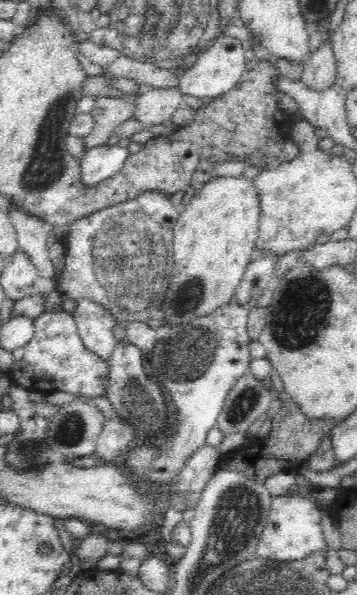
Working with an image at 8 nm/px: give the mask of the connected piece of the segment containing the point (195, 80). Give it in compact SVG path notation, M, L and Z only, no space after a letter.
M219 35L199 55L194 57L190 64L184 67L184 71L179 77L180 92L200 99L205 97L209 99L219 97L233 89L238 84L238 80L241 80L242 72L246 68L247 59L244 52L238 38Z

